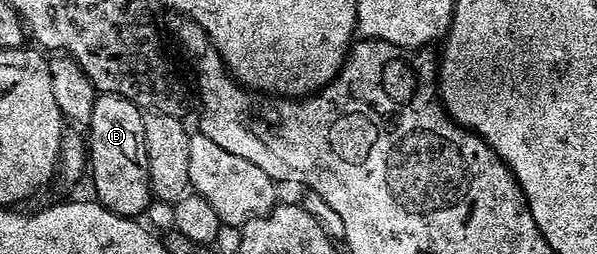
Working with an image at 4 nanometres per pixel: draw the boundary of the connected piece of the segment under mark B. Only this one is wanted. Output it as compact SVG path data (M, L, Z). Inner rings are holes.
M98 93L87 127L87 174L93 177L96 201L121 218L144 215L151 201L142 117L141 107L131 100Z

